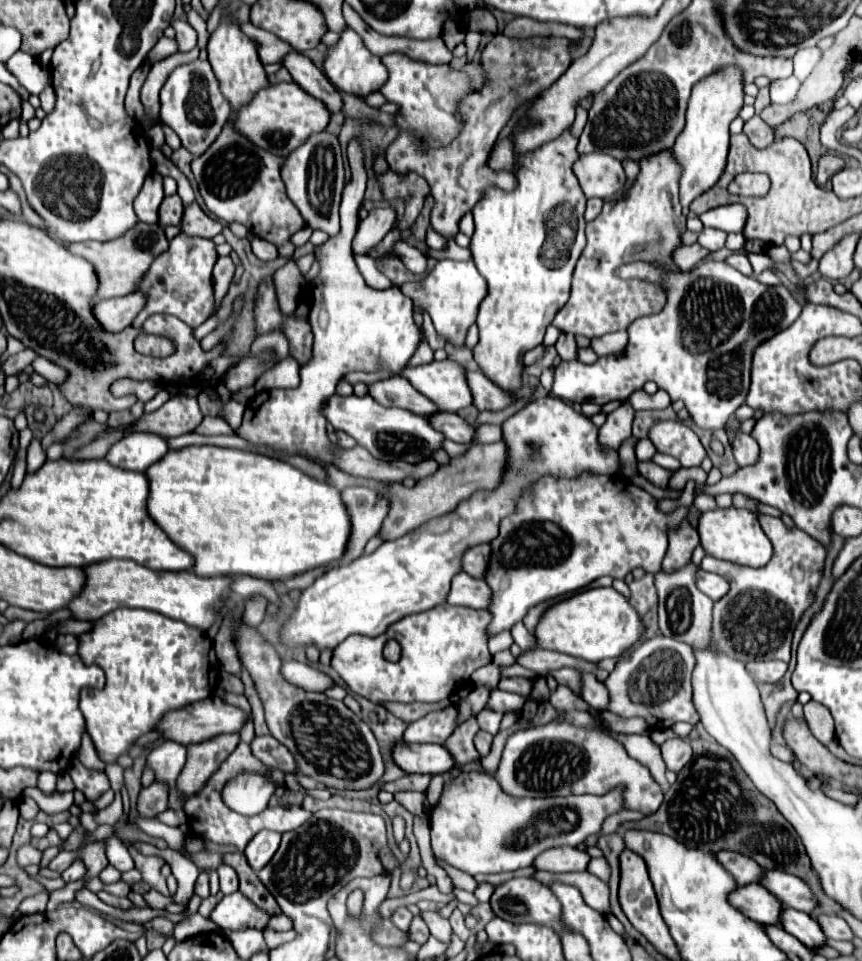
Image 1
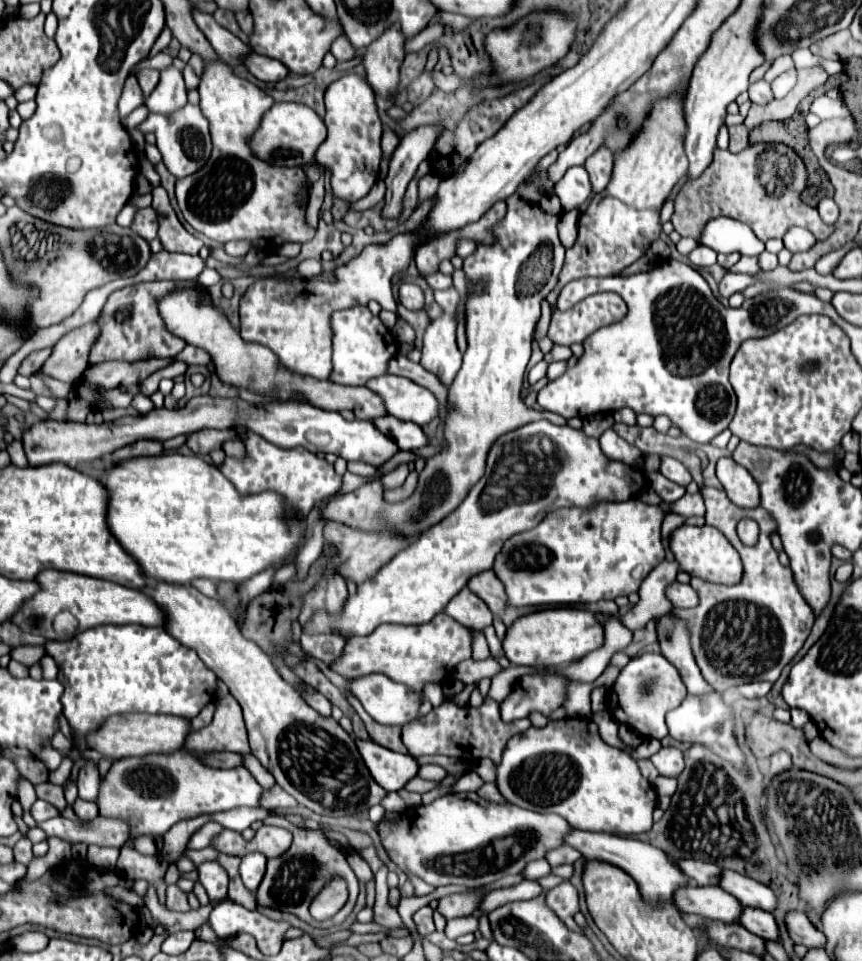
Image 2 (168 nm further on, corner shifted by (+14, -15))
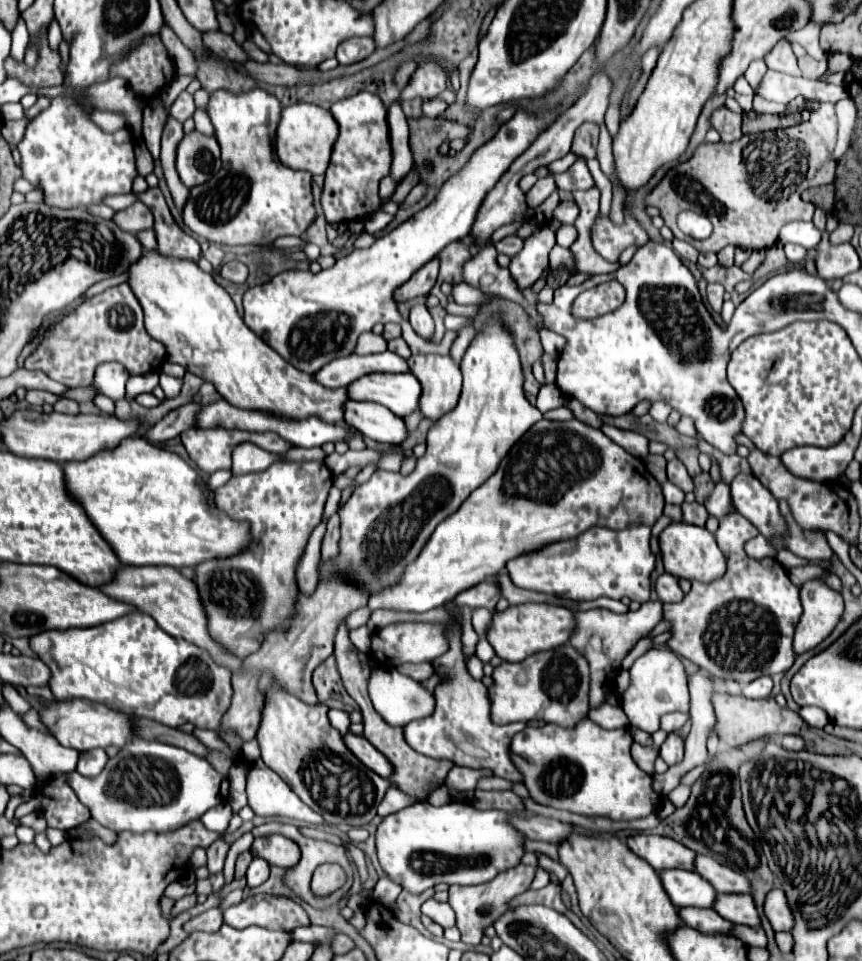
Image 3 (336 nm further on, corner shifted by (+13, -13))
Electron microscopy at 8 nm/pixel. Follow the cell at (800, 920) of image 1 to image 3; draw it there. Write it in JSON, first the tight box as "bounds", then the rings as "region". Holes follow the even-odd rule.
{"bounds":[714,893,760,927],"region":[[[718,893],[714,911],[718,911],[720,917],[726,917],[730,923],[750,925],[750,927],[760,925],[758,911],[748,893],[738,893],[738,897],[734,897],[734,893]]]}

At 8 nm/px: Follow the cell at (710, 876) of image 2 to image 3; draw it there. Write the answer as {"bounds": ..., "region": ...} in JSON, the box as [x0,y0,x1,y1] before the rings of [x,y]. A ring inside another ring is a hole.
{"bounds":[626,833,696,871],"region":[[[638,833],[628,837],[626,845],[642,859],[646,859],[656,871],[662,869],[694,869],[696,853],[682,847],[678,841],[660,835]]]}

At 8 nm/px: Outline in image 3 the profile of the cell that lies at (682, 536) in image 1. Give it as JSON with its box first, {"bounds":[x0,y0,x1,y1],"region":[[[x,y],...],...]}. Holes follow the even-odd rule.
{"bounds":[570,601,662,707],"region":[[[646,601],[640,605],[640,609],[636,611],[629,610],[624,614],[612,613],[608,609],[590,609],[590,611],[576,611],[574,613],[574,621],[578,621],[578,625],[574,627],[574,637],[570,637],[570,645],[574,645],[582,655],[586,655],[588,663],[590,663],[590,707],[600,707],[606,703],[606,695],[614,693],[616,689],[616,675],[620,673],[620,665],[622,659],[634,649],[634,645],[650,635],[650,631],[662,621],[662,603],[660,601]]]}

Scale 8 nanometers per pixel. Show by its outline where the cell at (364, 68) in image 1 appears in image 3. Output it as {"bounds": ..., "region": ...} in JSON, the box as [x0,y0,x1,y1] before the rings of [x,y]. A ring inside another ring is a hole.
{"bounds":[322,93,420,223],"region":[[[358,93],[344,101],[332,105],[332,115],[340,125],[340,135],[334,143],[330,167],[326,169],[326,179],[322,187],[322,209],[328,223],[340,221],[356,221],[356,219],[370,219],[384,203],[394,201],[400,205],[410,189],[420,183],[420,173],[416,167],[398,181],[394,193],[388,199],[378,195],[378,183],[390,175],[392,167],[392,145],[390,145],[390,129],[386,121],[386,107],[384,103],[372,93]]]}

